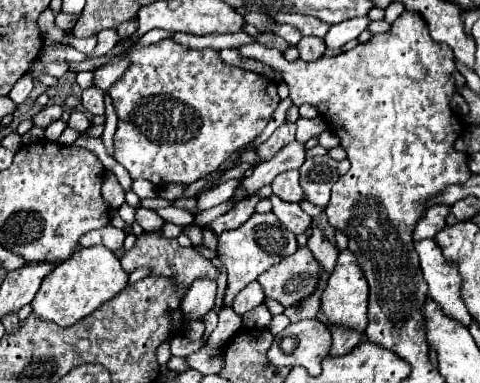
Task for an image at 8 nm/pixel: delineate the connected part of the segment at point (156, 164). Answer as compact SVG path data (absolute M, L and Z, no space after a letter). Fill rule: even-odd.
M166 38L166 40L160 40L156 44L150 44L150 46L142 46L142 48L134 48L128 52L128 60L130 60L130 66L128 70L116 80L116 84L108 90L112 102L114 102L114 108L116 108L116 114L118 114L118 128L116 128L116 134L114 134L114 160L120 162L132 180L138 180L138 178L144 178L152 184L182 184L182 186L188 186L200 178L206 178L210 172L214 172L232 152L236 152L238 148L250 144L268 124L268 120L272 118L280 98L276 94L276 82L268 80L266 76L260 76L260 74L254 74L254 72L248 72L248 70L242 70L242 68L234 68L226 62L222 62L218 50L212 50L212 48L202 48L202 50L194 50L194 48L184 48L182 44Z

